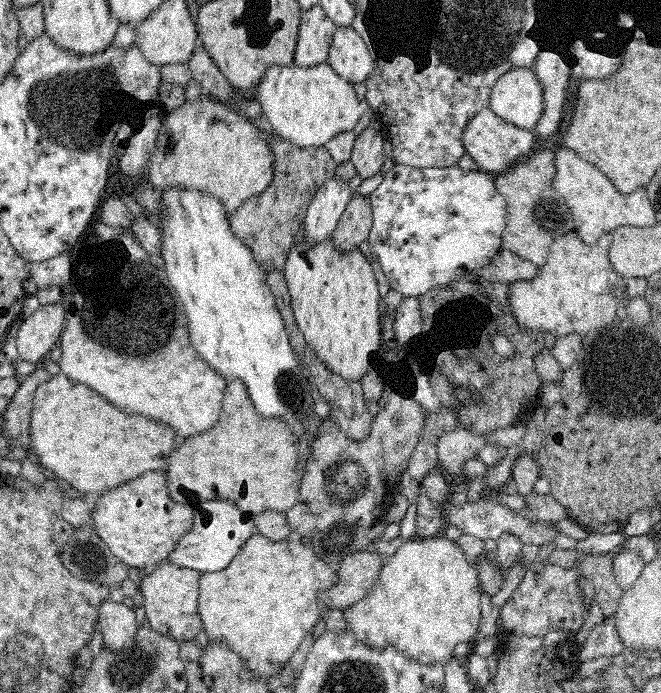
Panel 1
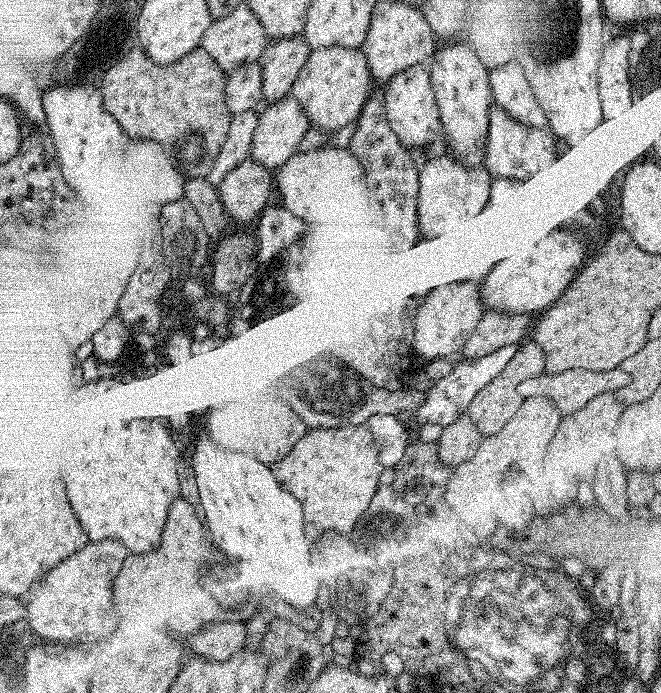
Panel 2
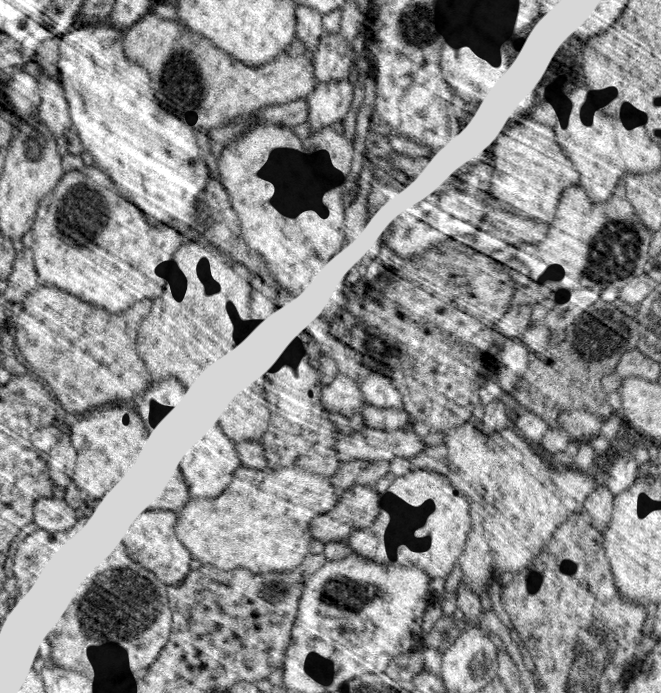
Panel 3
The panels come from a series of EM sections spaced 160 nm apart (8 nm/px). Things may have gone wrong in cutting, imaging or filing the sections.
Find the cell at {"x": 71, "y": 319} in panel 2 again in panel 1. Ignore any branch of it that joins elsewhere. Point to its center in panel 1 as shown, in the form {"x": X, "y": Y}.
{"x": 198, "y": 144}

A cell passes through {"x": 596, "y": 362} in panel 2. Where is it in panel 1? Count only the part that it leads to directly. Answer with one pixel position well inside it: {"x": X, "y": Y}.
{"x": 627, "y": 123}

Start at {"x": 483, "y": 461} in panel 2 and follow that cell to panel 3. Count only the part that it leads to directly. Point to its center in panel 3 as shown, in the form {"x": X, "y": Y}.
{"x": 605, "y": 247}

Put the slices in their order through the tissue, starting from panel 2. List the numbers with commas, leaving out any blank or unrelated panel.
2, 1, 3

